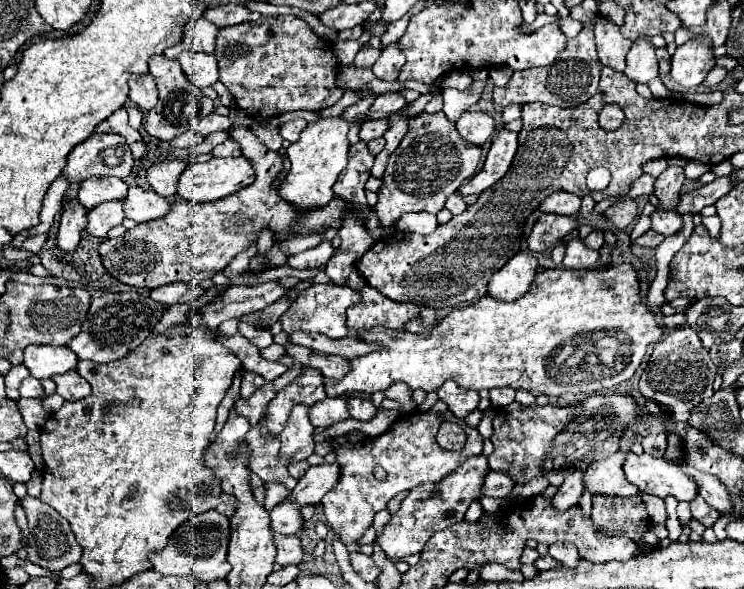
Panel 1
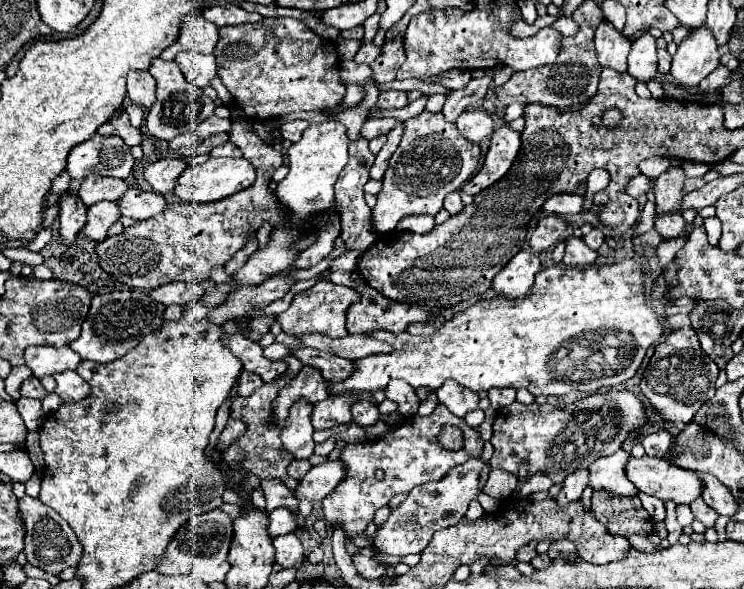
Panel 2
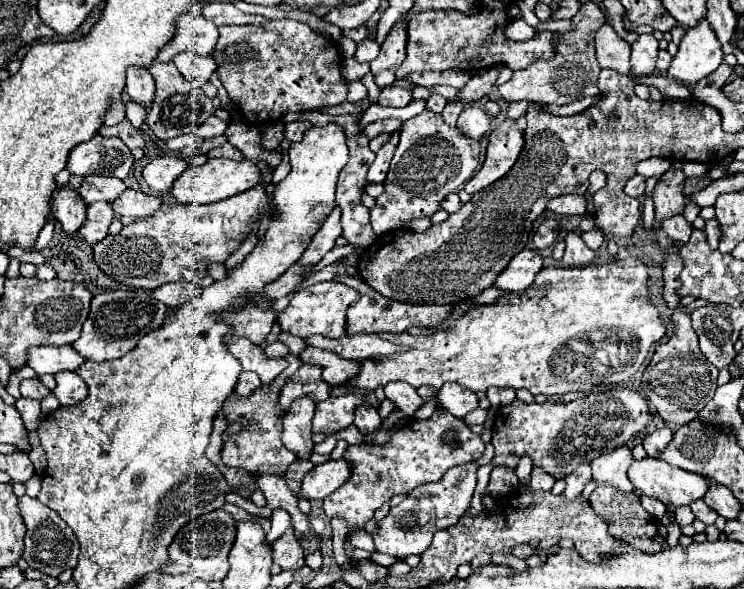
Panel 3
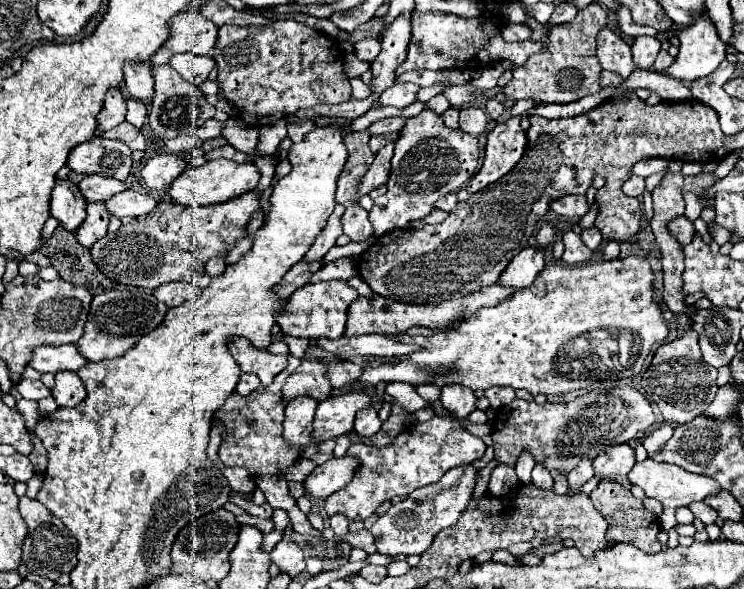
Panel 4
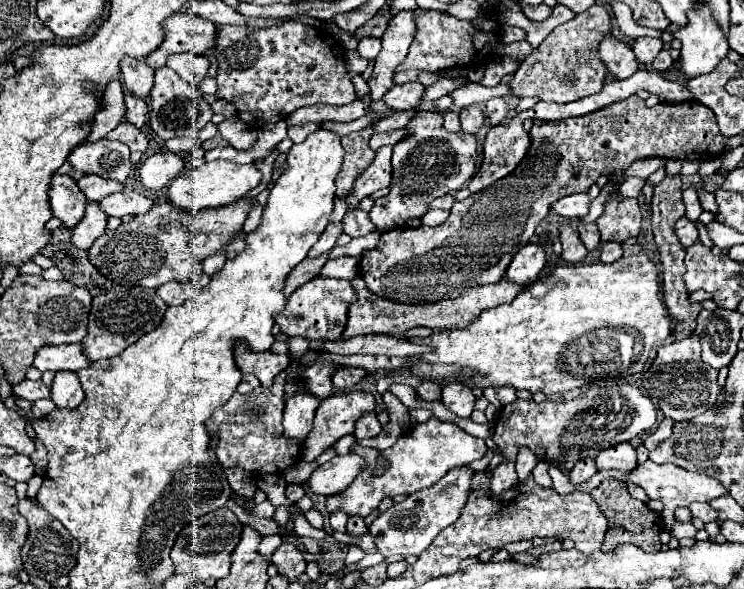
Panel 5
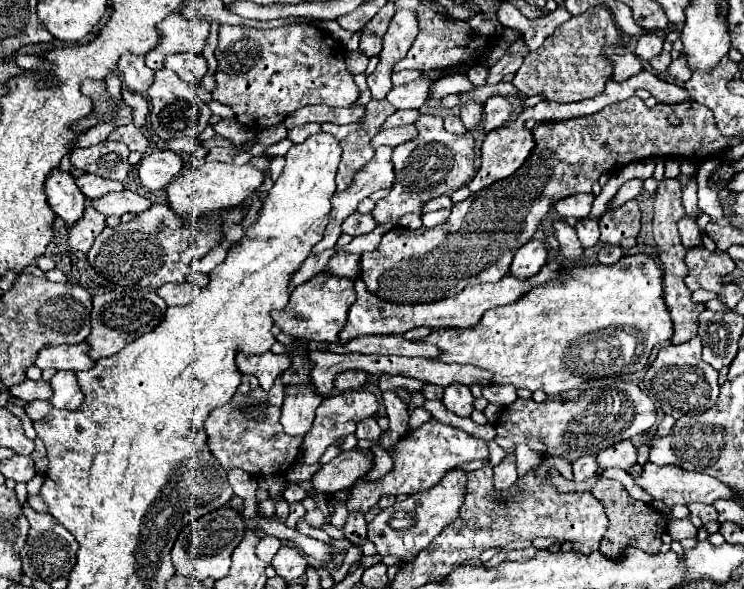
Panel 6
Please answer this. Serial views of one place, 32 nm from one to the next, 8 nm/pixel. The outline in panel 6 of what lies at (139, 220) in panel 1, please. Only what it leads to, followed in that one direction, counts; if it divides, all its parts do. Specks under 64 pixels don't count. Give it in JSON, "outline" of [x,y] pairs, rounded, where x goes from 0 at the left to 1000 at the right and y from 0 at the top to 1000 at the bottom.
{"outline":[[[175,323],[145,329],[145,333],[134,336],[134,340],[124,340],[124,346],[140,367],[164,367],[169,360],[188,363],[188,360],[196,360],[204,350],[204,343],[199,336],[194,336],[194,333],[183,329],[183,326],[175,326]]]}

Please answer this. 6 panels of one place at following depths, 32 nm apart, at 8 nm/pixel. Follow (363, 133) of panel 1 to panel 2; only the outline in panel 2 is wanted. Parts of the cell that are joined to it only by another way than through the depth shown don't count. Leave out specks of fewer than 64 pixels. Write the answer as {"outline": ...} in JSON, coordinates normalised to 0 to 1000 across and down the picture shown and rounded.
{"outline":[[[508,200],[508,204],[492,204],[489,214],[487,214],[487,224],[484,231],[492,234],[492,238],[500,238],[500,234],[508,234],[513,228],[519,228],[522,221],[527,221],[527,211],[532,211],[530,200]]]}

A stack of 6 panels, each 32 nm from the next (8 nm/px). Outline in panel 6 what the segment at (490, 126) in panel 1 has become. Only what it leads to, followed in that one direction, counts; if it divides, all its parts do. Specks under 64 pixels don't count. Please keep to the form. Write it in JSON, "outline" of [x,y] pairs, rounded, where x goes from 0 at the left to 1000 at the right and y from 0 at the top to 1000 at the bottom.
{"outline":[[[632,173],[618,183],[618,200],[621,200],[621,211],[626,214],[629,224],[640,221],[648,211],[648,194],[651,194],[648,177],[642,177],[642,173]]]}

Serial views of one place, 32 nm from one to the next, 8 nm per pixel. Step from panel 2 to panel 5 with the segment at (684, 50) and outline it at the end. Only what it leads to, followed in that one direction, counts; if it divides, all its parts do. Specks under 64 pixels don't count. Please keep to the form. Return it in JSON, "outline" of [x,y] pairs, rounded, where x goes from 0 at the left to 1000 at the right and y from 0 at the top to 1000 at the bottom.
{"outline":[[[944,7],[938,17],[927,20],[927,31],[925,31],[925,41],[917,44],[911,54],[909,54],[909,65],[917,71],[917,81],[914,81],[914,98],[909,102],[911,112],[903,112],[898,119],[901,129],[906,132],[922,132],[922,136],[930,136],[935,129],[944,129],[944,126],[952,126],[957,122],[968,102],[976,98],[978,92],[978,71],[973,65],[973,58],[968,54],[968,44],[962,41],[962,34],[957,34],[957,24],[952,20],[952,10]]]}

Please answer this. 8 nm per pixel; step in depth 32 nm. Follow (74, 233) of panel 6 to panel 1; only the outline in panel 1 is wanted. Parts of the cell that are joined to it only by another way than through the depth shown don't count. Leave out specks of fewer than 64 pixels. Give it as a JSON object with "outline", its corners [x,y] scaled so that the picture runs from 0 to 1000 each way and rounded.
{"outline":[[[151,340],[145,346],[134,346],[132,353],[124,353],[124,360],[118,360],[118,384],[116,390],[124,401],[142,401],[148,387],[161,384],[167,377],[167,340]]]}

